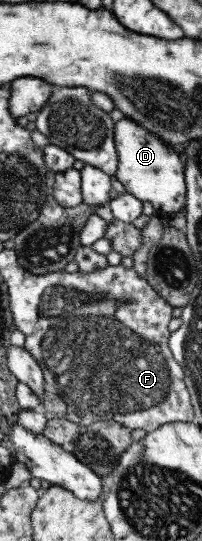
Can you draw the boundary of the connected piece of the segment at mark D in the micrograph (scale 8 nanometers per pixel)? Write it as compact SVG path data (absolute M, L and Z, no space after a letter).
M124 118L114 124L113 141L117 154L117 167L113 175L124 185L125 192L141 204L148 202L155 213L164 218L176 214L185 206L185 182L178 149L164 143L146 128Z

